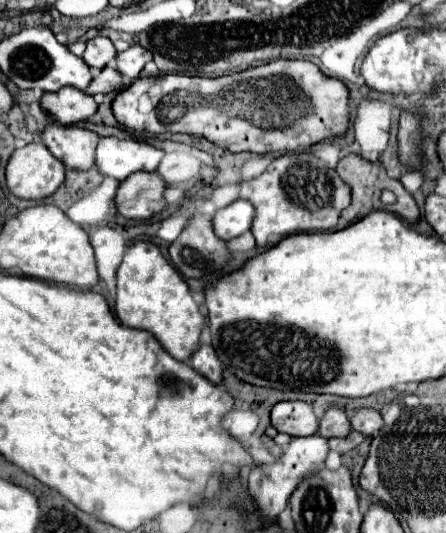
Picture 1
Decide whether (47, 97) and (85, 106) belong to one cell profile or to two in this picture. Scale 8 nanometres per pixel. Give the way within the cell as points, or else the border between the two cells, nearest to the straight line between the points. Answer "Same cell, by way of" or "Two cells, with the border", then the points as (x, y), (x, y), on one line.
Same cell, by way of (73, 112)

